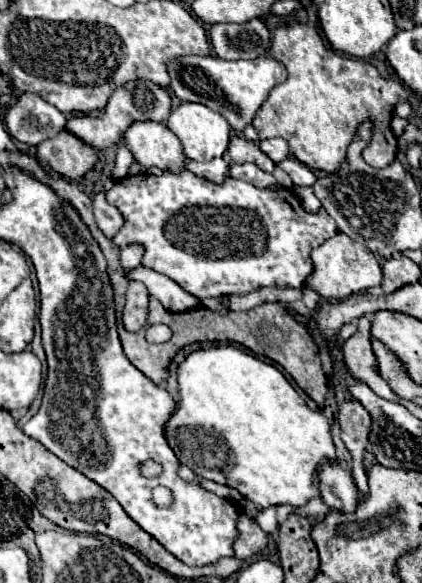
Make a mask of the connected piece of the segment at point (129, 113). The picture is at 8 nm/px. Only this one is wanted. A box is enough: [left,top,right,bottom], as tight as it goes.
[66,80,172,150]

